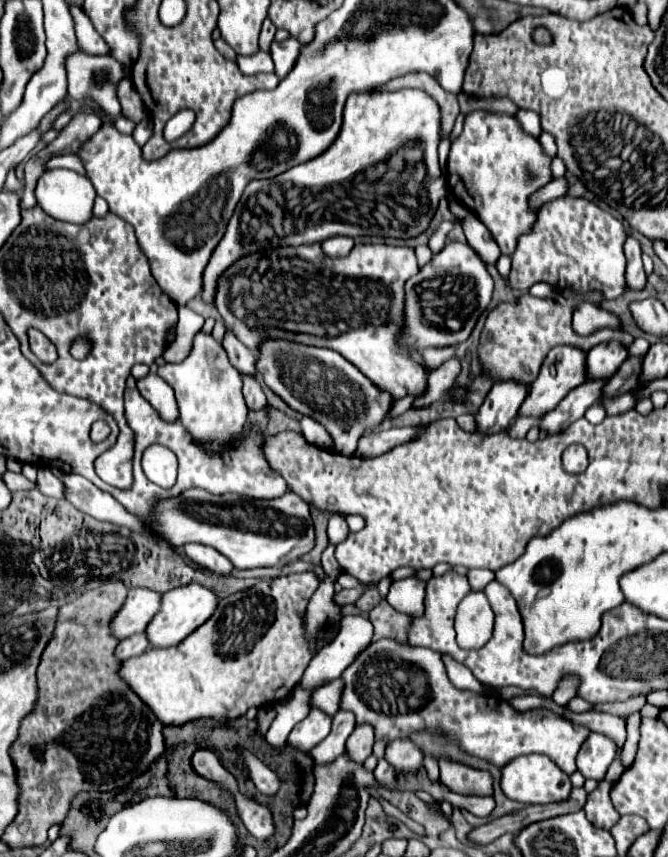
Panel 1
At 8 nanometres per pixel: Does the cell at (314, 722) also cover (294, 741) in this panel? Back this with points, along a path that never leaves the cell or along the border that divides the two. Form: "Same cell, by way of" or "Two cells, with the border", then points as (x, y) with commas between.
Same cell, by way of (305, 732)

